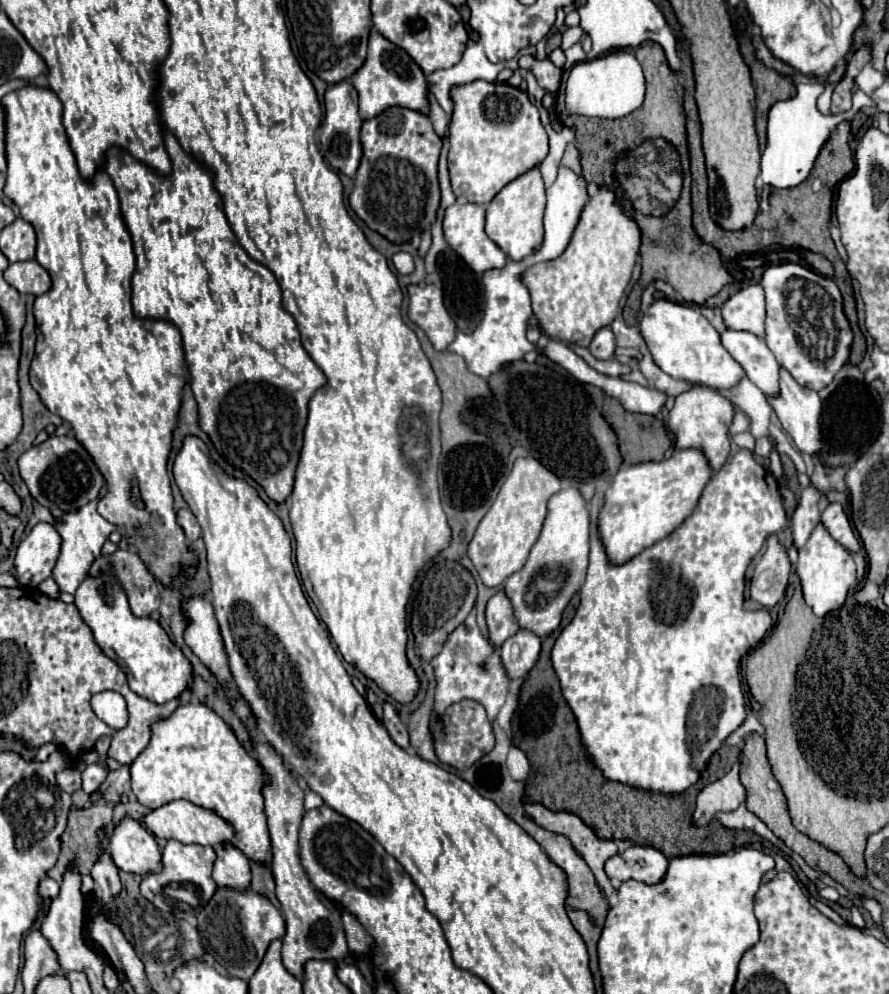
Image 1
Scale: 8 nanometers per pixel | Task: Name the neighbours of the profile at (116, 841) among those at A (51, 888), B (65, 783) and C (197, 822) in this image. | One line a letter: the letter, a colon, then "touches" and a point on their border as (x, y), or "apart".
A: apart
B: apart
C: touches (149, 830)

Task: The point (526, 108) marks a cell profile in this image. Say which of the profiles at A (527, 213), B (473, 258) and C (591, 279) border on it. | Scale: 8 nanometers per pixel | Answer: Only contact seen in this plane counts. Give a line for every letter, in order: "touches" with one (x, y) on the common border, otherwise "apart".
A: touches (510, 182)
B: touches (472, 203)
C: apart

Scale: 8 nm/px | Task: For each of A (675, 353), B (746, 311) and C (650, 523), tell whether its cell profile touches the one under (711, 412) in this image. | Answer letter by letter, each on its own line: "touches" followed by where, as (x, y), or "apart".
A: touches (709, 387)
B: apart
C: touches (702, 453)

